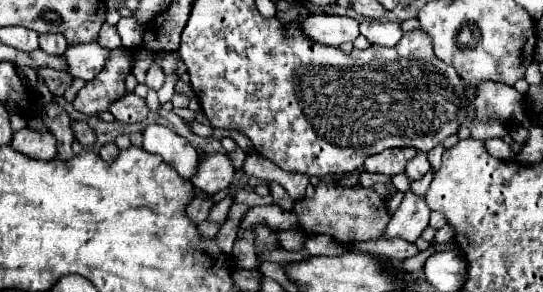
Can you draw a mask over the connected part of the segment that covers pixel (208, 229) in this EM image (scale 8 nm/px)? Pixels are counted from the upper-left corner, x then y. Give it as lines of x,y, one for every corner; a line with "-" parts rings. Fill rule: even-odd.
208,220
197,224
197,231
201,239
213,239
216,237
221,225
209,222

